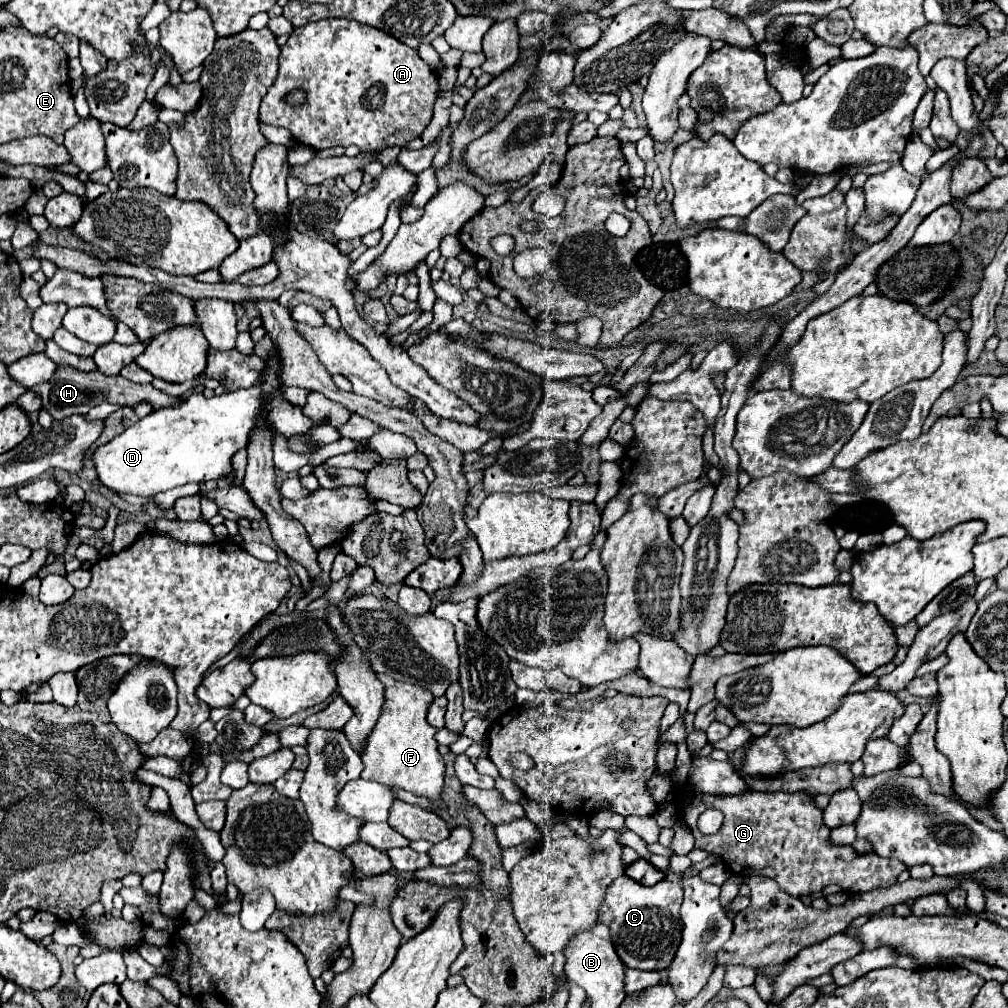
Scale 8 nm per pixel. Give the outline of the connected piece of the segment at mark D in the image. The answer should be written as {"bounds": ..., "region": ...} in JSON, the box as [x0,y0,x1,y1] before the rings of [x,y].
{"bounds":[93,385,317,497],"region":[[[255,385],[211,397],[203,391],[193,391],[187,401],[149,413],[119,437],[101,445],[93,455],[99,481],[113,491],[153,497],[185,483],[221,479],[233,471],[231,459],[239,449],[247,447],[259,419],[265,419],[273,435],[281,435],[287,441],[295,435],[307,435],[317,425],[303,415],[303,407],[289,403],[281,389],[263,395],[263,389]]]}

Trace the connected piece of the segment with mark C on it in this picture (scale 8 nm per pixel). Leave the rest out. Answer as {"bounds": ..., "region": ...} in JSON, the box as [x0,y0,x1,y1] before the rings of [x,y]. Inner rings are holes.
{"bounds":[599,875,681,971],"region":[[[621,875],[609,883],[599,917],[601,923],[611,929],[611,941],[625,967],[643,971],[663,971],[669,967],[677,953],[677,943],[681,943],[681,891],[681,885],[667,879],[653,887],[645,887],[627,875]]]}

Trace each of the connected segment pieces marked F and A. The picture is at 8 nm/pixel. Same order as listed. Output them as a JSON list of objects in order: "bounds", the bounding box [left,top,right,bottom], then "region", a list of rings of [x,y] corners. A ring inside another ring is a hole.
[{"bounds":[361,681,447,809],"region":[[[401,681],[385,687],[383,711],[373,731],[369,733],[369,739],[365,739],[365,747],[361,749],[361,761],[365,765],[361,777],[375,779],[385,785],[395,785],[415,795],[425,795],[433,799],[439,809],[447,809],[441,803],[445,763],[437,751],[437,741],[433,739],[437,729],[431,727],[425,719],[431,701],[433,693],[425,691],[425,687],[405,685]]]},{"bounds":[259,19,437,151],"region":[[[325,19],[293,29],[287,43],[281,47],[279,75],[273,81],[273,87],[269,87],[265,99],[261,99],[259,119],[267,125],[289,129],[297,141],[313,149],[357,145],[361,151],[381,151],[393,145],[403,147],[425,131],[433,117],[437,87],[437,75],[433,75],[431,67],[423,63],[415,49],[405,47],[391,35],[363,23]],[[295,89],[305,91],[305,101],[301,105],[285,101],[287,93]]]}]

